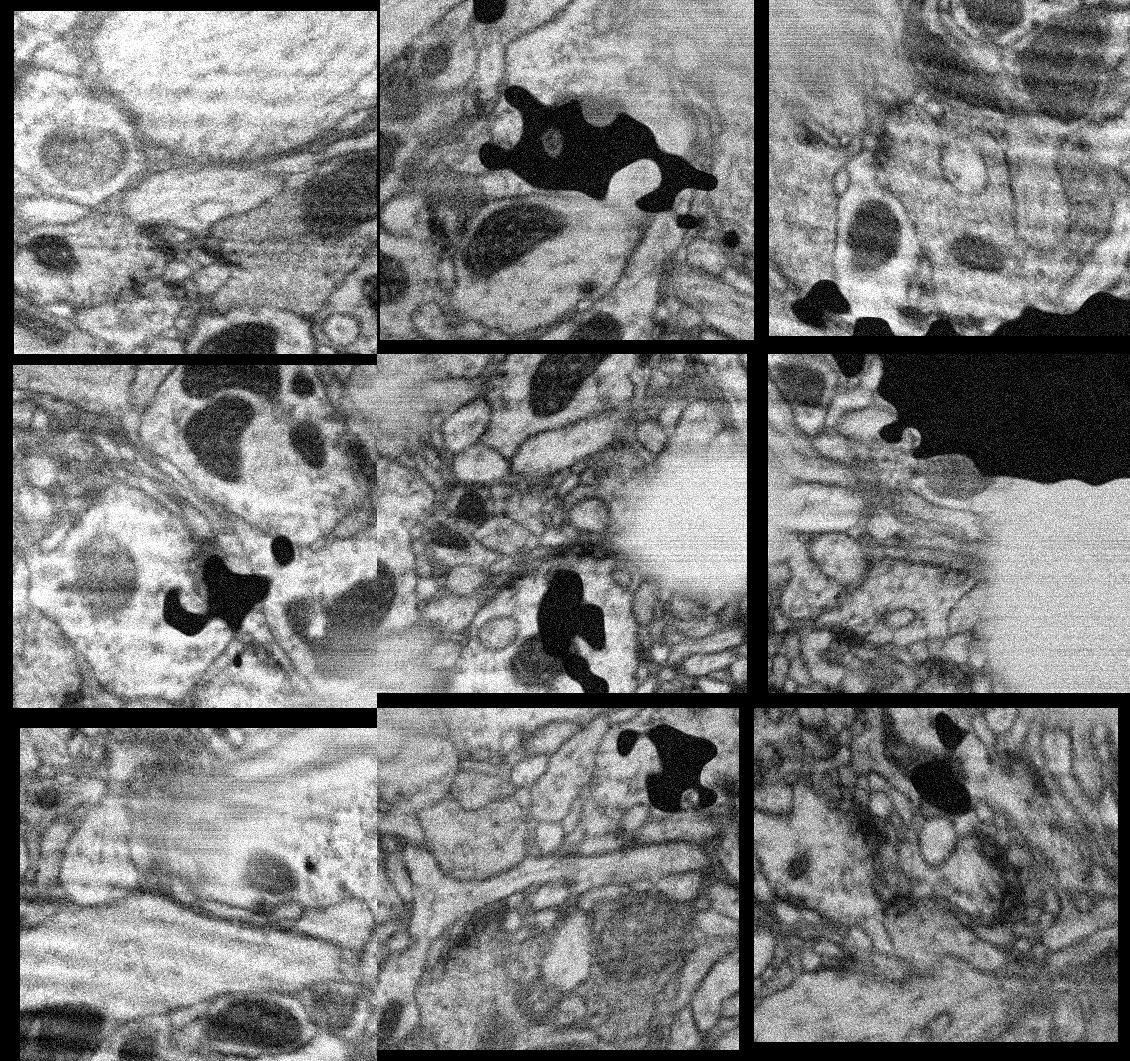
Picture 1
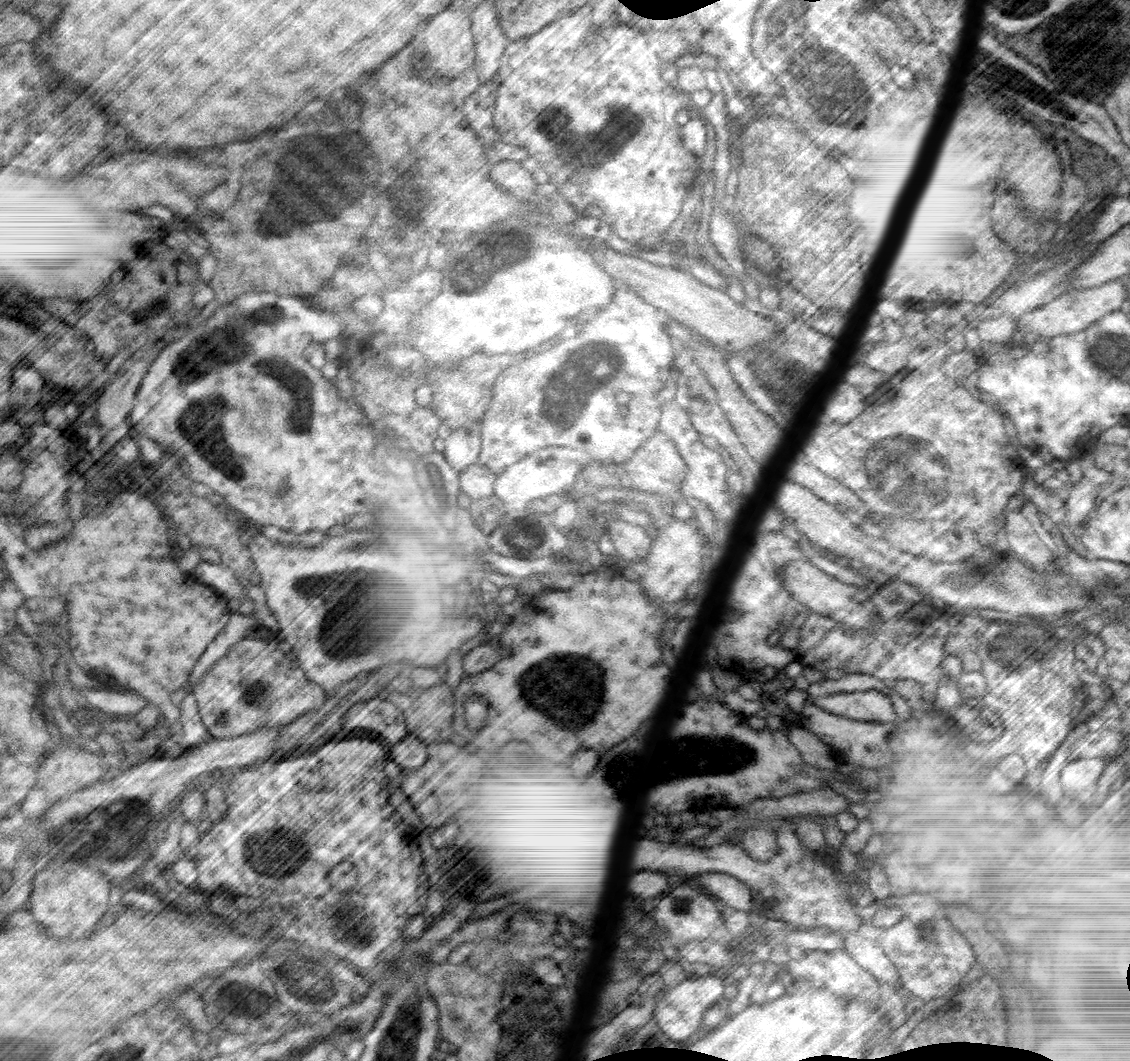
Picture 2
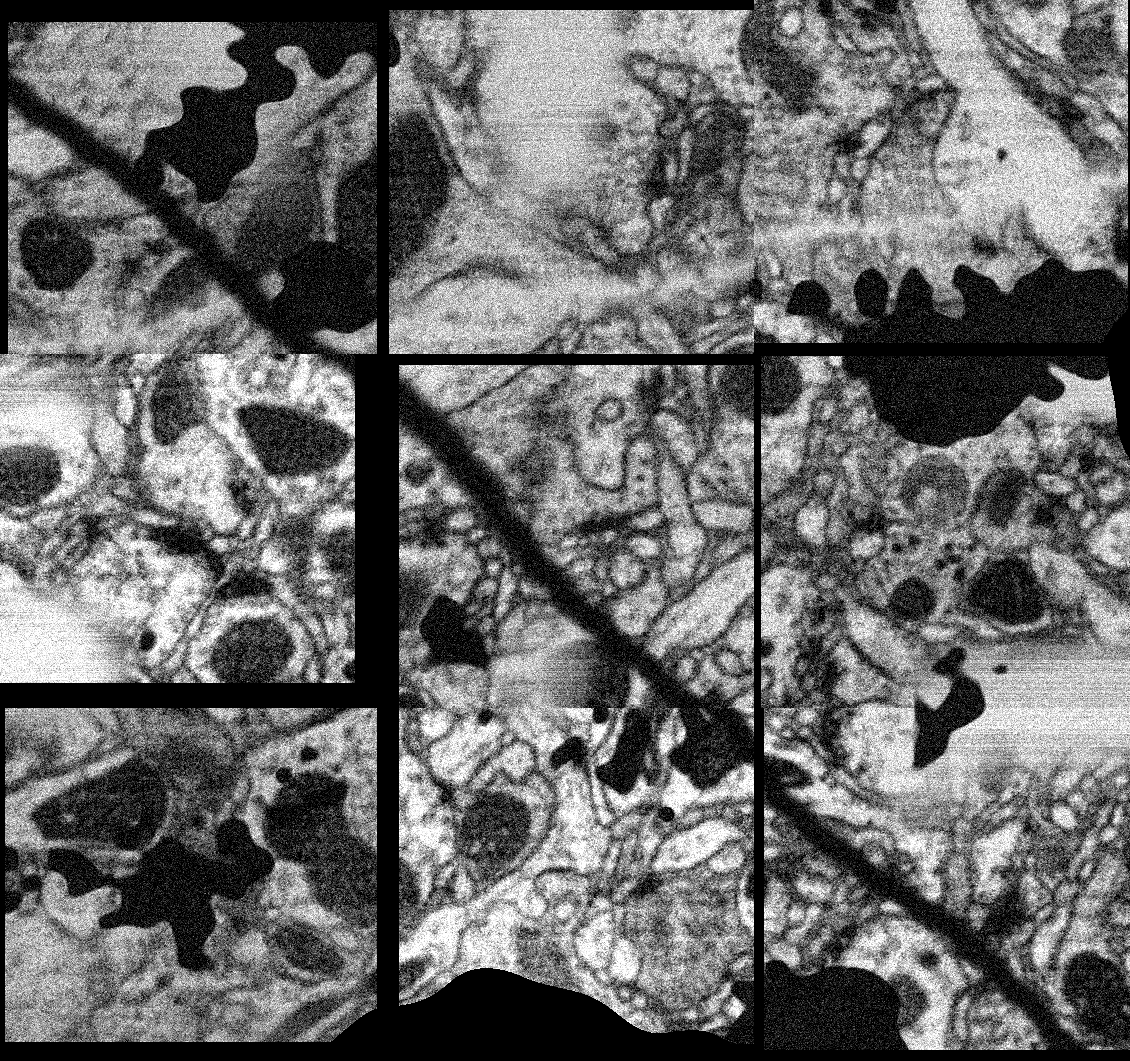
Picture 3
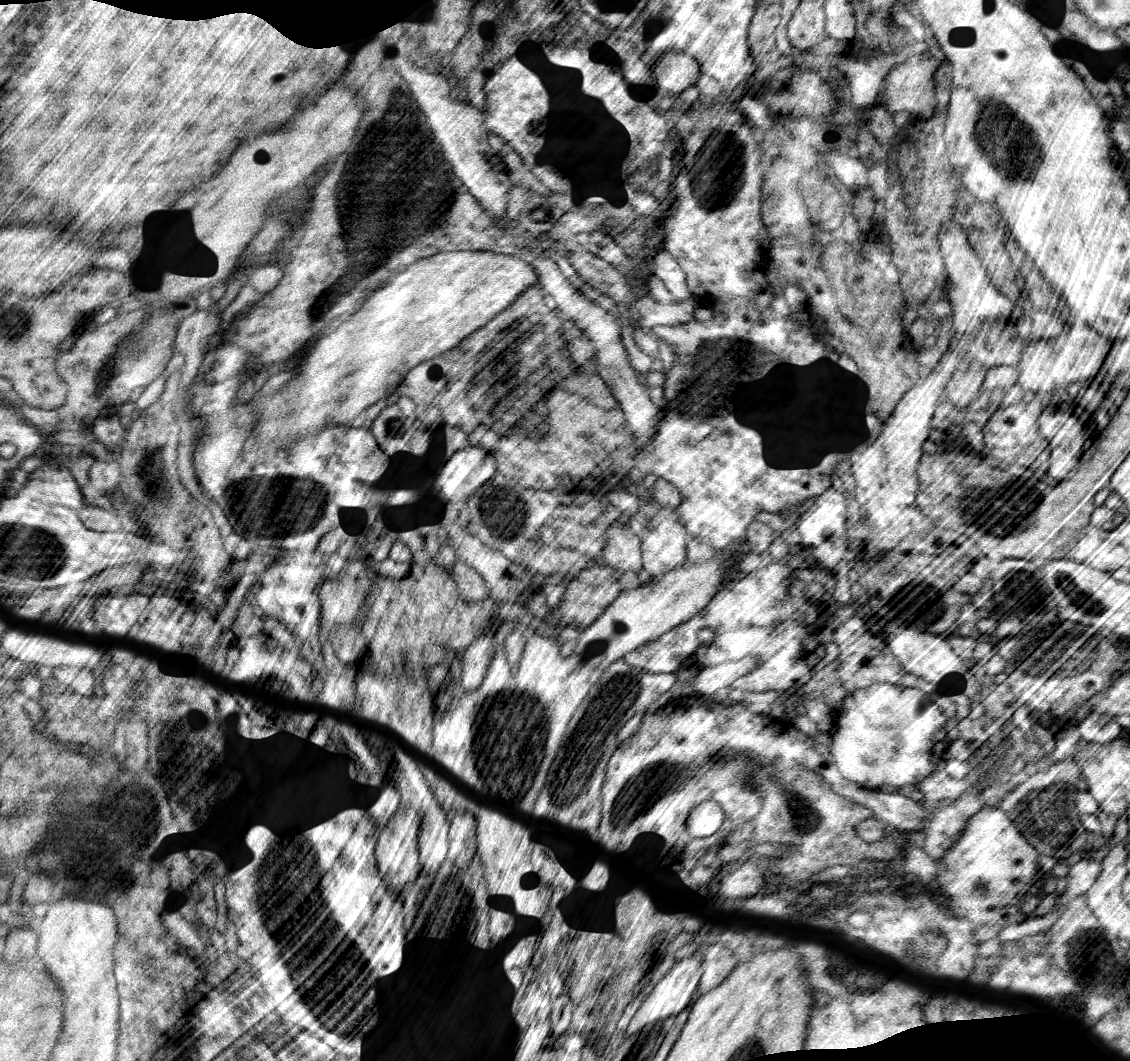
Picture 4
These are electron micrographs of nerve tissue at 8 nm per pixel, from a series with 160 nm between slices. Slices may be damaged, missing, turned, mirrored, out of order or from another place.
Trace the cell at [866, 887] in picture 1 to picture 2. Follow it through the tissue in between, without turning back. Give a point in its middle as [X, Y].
[796, 887]

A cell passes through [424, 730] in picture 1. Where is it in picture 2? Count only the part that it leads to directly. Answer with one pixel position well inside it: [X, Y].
[430, 713]

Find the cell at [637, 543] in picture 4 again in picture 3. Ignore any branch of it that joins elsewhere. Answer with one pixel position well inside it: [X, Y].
[627, 571]

